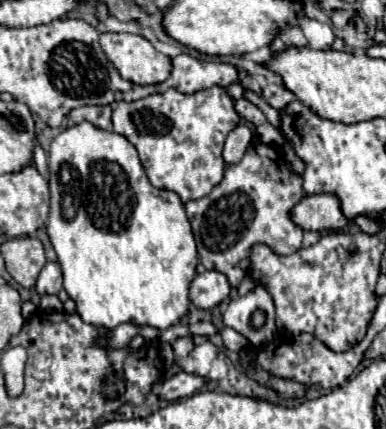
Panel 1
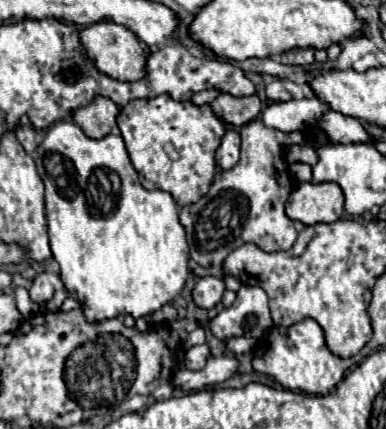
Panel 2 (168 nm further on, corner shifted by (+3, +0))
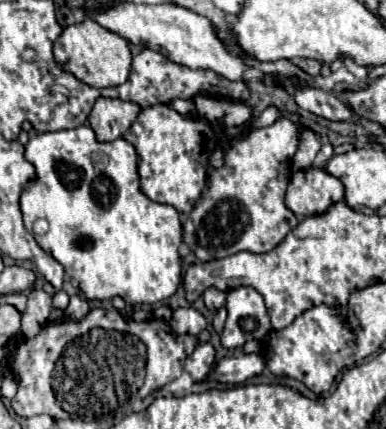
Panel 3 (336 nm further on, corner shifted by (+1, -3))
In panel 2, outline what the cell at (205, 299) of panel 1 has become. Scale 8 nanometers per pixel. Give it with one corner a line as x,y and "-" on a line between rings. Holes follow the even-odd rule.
201,277
193,289
193,299
199,307
203,309
213,309
225,291
225,283
223,279
217,277

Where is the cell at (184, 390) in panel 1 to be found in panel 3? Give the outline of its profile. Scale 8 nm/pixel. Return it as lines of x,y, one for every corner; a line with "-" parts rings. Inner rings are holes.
243,354
243,356
231,356
221,358
217,366
211,370
209,378
217,380
221,384
241,384
265,368
265,360
261,354

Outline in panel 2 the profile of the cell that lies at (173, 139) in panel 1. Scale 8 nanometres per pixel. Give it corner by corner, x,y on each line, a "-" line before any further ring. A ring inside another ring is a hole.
169,95
135,99
121,109
117,125
127,145
129,159
145,189
171,193
179,207
195,203
205,191
209,191
209,183
215,175
215,151
227,131
225,123
213,115
209,105
197,107
189,101
177,103
-
167,145
171,145
177,155
171,157

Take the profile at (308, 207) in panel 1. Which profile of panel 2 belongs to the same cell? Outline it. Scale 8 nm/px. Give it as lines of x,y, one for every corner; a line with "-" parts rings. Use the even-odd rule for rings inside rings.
299,183
287,201
287,215
303,225
333,223
341,219
343,191
337,183

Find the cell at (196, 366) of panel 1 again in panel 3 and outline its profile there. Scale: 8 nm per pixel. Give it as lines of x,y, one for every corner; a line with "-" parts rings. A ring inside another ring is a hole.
207,342
207,344
197,346
195,352
185,360
185,370
191,374
191,378
193,378
195,382
201,382
201,380
205,380
205,376
209,374
213,362
215,362
215,350
213,350
213,346

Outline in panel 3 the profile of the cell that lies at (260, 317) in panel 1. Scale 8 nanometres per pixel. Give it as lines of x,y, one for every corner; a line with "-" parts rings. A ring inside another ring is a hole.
251,286
231,290
227,294
227,322
221,344
225,348
237,348
249,340
263,340
269,332
271,322
263,296

